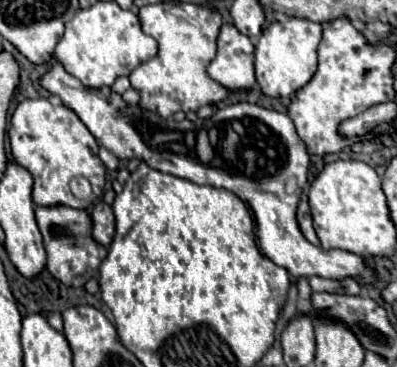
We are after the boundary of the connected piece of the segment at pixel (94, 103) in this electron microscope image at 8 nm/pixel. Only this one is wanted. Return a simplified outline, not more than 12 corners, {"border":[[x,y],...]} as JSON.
{"border":[[55,62],[61,98],[119,160],[225,188],[295,278],[375,272],[313,246],[295,210],[311,154],[287,114],[237,102],[161,118]]}

